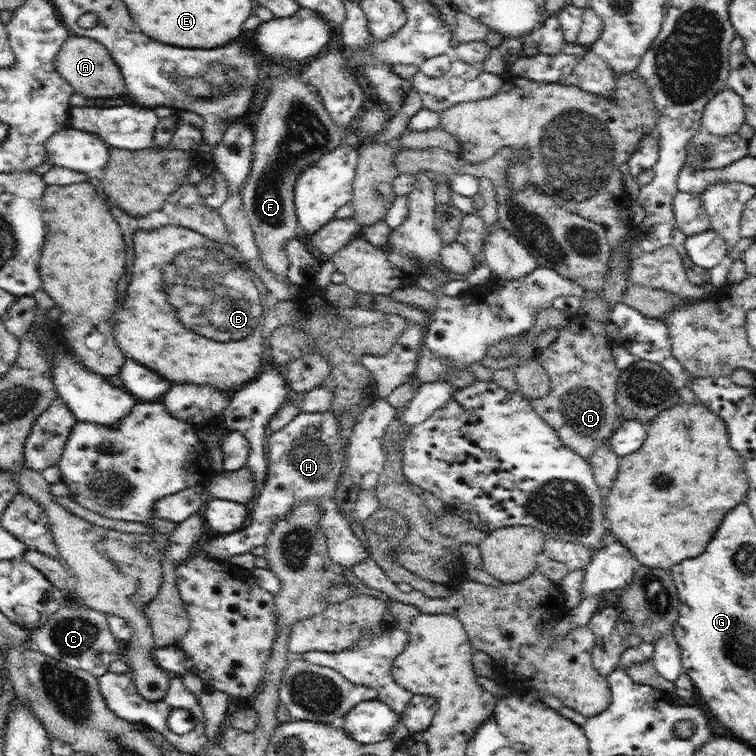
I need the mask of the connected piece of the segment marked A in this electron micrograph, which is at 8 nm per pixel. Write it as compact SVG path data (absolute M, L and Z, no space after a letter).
M72 34L64 42L55 58L55 69L68 84L71 84L83 97L118 97L126 90L120 67L108 49L97 40Z

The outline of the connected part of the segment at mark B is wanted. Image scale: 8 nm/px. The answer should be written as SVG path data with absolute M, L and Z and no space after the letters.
M171 224L156 230L138 230L134 234L134 250L132 280L121 308L115 312L116 329L113 330L118 348L125 356L142 360L140 364L172 384L212 384L221 391L238 392L254 380L260 374L260 364L267 353L266 339L259 327L264 325L264 315L272 312L273 298L258 273L248 270L250 266L240 252L226 243L212 244L190 228Z

